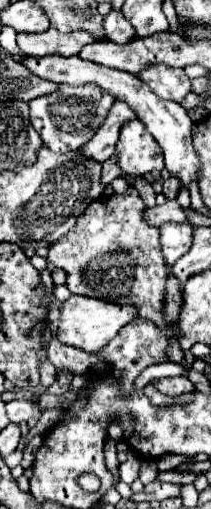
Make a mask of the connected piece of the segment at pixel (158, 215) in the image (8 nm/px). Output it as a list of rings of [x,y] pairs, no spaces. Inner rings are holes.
[[[176,199],[166,201],[164,205],[150,207],[148,213],[146,213],[146,221],[150,225],[156,225],[156,227],[160,227],[164,223],[170,223],[170,221],[174,221],[174,223],[190,223],[184,207]]]

